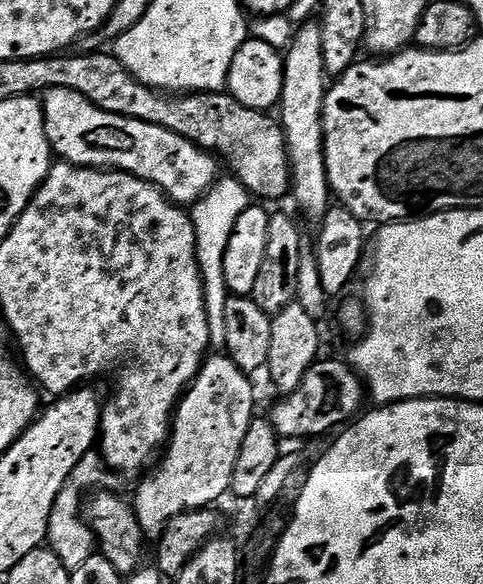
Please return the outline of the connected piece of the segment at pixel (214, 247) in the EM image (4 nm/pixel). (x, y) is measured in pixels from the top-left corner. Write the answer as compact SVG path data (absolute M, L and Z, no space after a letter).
M235 178L218 179L213 187L192 205L191 215L195 226L195 242L197 243L197 261L201 267L201 281L205 287L205 305L207 306L207 322L212 347L224 349L225 317L230 291L223 278L223 254L227 254L227 242L231 242L231 230L235 230L235 222L239 222L239 214L251 206L251 194Z

